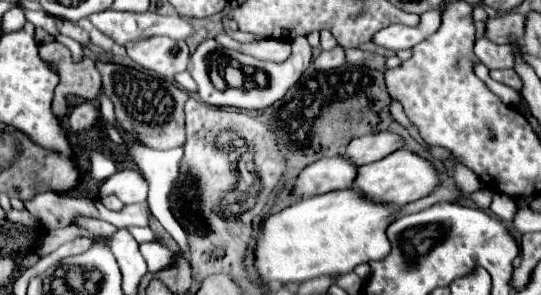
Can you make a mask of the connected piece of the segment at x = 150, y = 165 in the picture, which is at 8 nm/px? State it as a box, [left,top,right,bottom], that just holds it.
[130,145,190,261]

